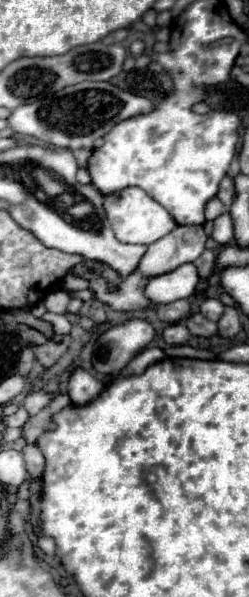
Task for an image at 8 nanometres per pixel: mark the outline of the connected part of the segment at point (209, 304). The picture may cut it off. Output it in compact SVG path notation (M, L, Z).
M204 299L200 305L200 313L210 321L218 321L222 311L224 311L224 303L220 299Z

